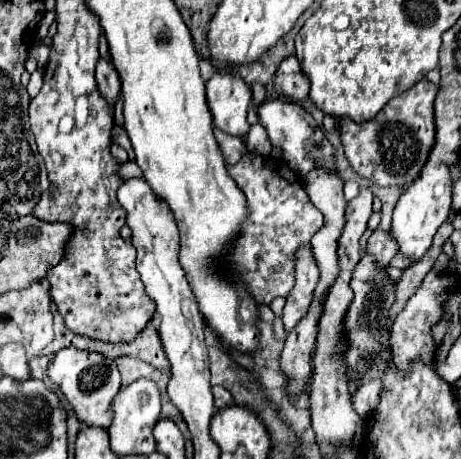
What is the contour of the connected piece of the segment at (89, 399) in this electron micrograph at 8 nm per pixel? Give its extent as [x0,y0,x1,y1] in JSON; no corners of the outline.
[46,348,120,428]

